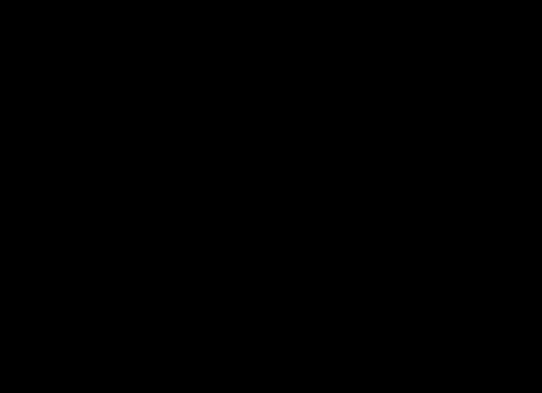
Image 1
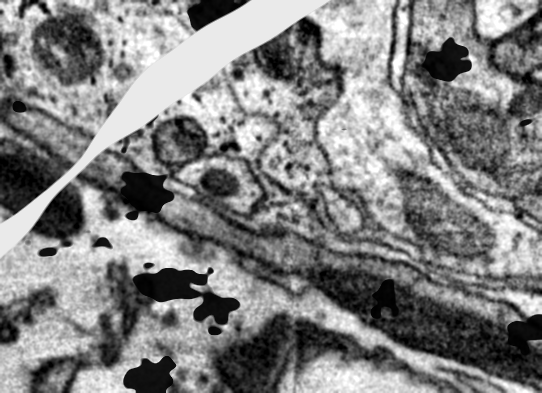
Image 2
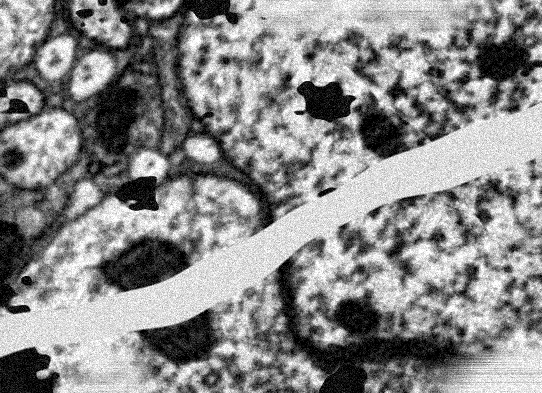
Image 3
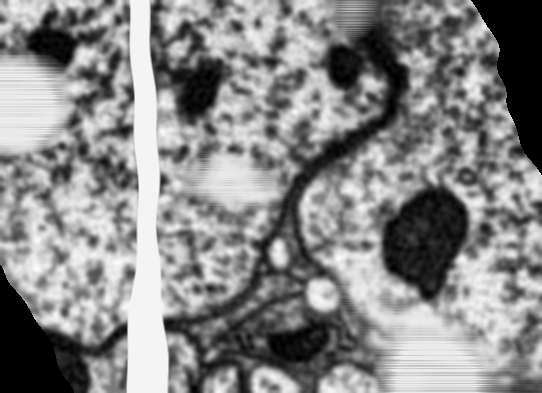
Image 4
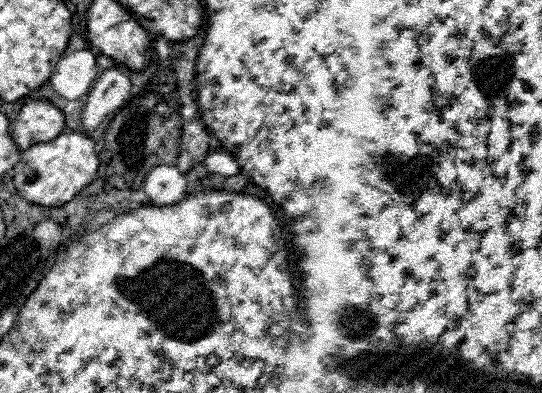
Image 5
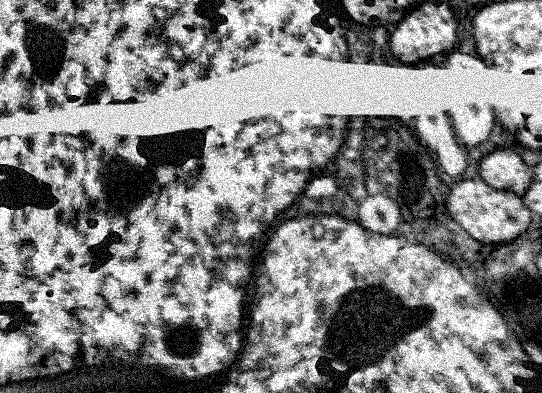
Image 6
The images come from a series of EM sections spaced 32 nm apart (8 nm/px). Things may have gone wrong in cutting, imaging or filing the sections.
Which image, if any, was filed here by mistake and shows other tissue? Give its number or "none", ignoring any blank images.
2

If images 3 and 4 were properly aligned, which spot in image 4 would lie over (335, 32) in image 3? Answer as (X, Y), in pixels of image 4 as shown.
(98, 206)

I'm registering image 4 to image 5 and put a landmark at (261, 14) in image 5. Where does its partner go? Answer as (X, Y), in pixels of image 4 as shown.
(106, 280)

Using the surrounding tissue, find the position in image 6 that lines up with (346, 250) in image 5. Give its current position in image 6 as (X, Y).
(189, 265)

